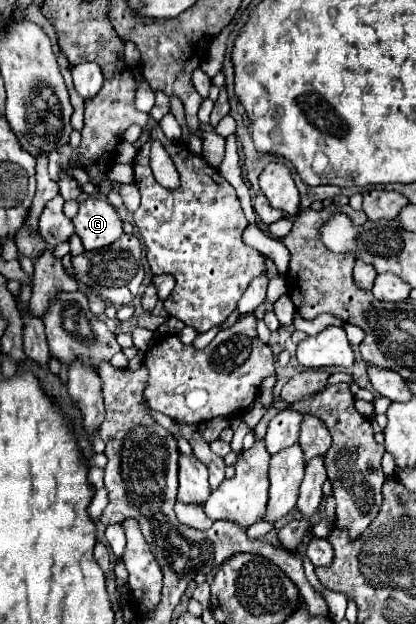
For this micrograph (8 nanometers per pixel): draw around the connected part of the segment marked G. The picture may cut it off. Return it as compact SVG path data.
M88 197L82 201L72 223L86 251L106 247L124 233L116 209L104 197Z

